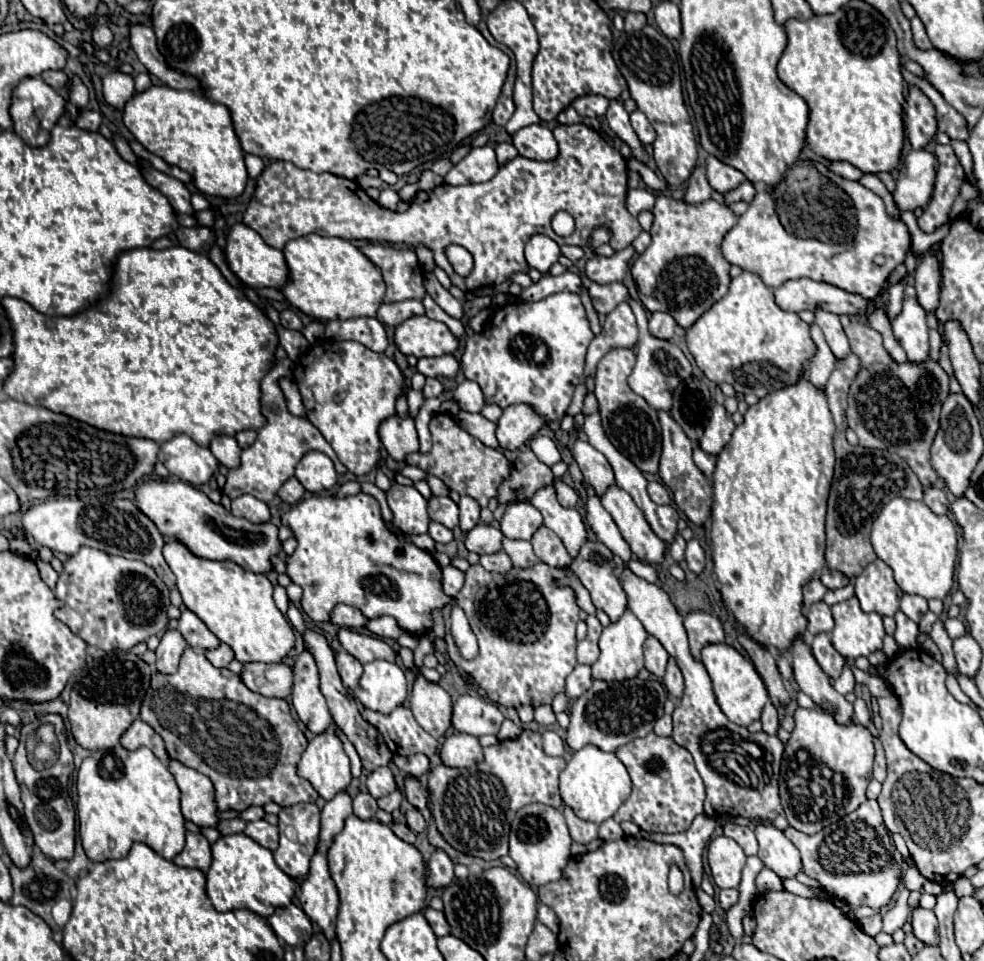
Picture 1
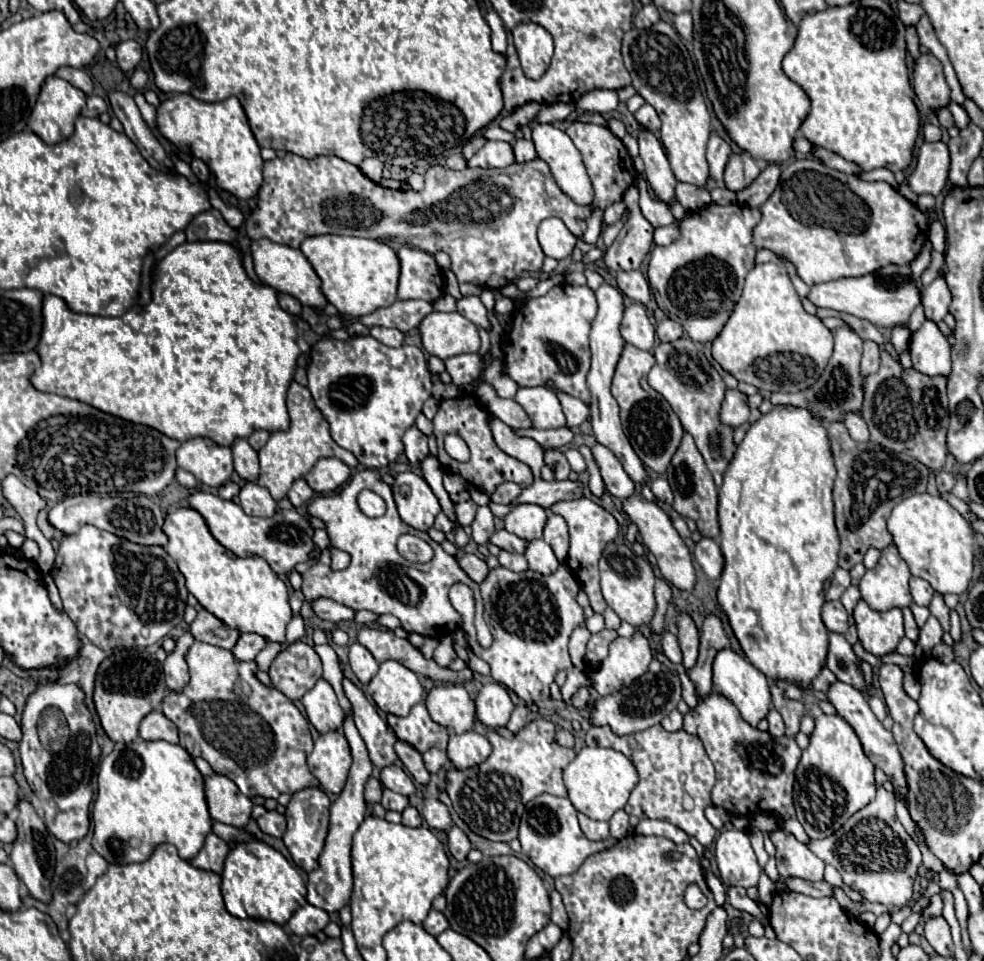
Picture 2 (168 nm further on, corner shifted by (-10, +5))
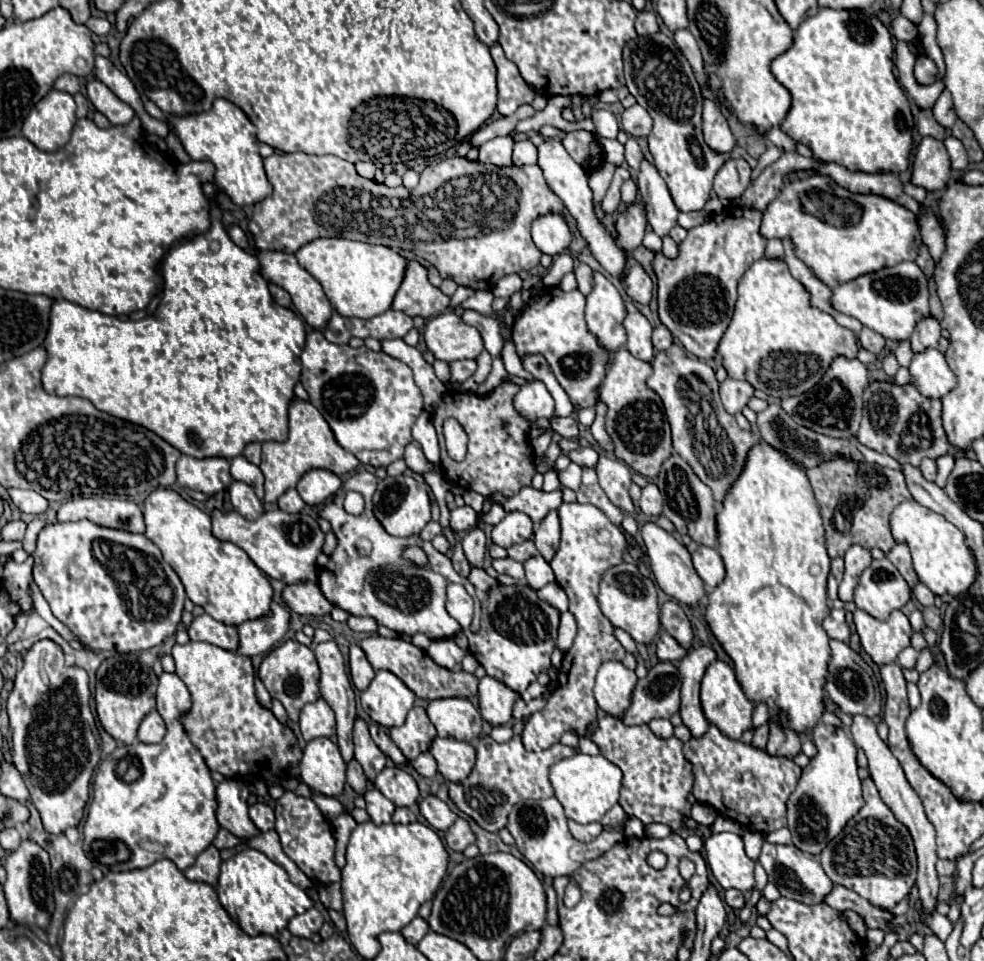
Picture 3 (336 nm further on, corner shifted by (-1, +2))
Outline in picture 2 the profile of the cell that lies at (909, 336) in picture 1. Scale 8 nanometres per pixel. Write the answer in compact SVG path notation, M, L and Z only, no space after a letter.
M925 321L923 327L913 333L909 353L913 359L913 369L923 375L947 377L951 373L951 345L931 321Z

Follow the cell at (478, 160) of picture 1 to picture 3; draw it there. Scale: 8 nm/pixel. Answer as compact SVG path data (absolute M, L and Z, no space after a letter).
M510 136L494 138L480 146L478 162L482 164L494 164L494 166L510 166L512 164L512 144L514 140Z

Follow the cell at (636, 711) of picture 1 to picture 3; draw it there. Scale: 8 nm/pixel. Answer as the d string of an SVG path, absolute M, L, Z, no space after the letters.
M658 662L648 670L648 676L638 680L632 702L622 714L626 726L648 724L654 718L670 718L680 708L680 678L672 662Z

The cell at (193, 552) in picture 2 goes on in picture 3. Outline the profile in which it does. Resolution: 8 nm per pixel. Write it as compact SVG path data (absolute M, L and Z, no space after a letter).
M160 488L144 502L144 522L146 536L160 548L164 560L180 576L186 596L196 606L202 606L214 620L228 626L240 626L242 622L270 614L274 596L272 584L242 548L212 536L210 516L206 512L186 502L178 492Z

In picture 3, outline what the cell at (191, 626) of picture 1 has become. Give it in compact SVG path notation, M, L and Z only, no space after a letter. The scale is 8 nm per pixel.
M208 614L196 616L188 628L188 636L190 640L196 642L208 642L214 646L220 646L224 650L236 652L238 648L238 632L234 626L226 626L218 620L214 620Z

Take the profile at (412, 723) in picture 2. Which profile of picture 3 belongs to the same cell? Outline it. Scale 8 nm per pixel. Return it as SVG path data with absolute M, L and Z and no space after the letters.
M412 708L406 716L402 726L390 728L390 738L402 750L408 760L414 760L418 754L430 748L432 740L436 738L436 728L428 720L424 708Z

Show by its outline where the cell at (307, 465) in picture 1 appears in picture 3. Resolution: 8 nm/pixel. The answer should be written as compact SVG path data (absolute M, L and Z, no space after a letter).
M318 468L318 470L306 472L300 478L296 490L306 504L316 506L316 504L322 504L326 498L330 498L332 494L336 494L340 486L342 486L342 480L334 472Z

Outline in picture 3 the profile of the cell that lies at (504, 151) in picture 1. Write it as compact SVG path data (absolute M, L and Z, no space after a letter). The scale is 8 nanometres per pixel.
M520 140L514 144L514 154L512 154L514 166L524 166L524 164L536 164L536 146L530 140Z

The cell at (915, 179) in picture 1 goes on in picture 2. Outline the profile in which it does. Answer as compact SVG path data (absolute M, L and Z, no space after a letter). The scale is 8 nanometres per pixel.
M925 141L917 157L917 167L911 173L907 183L917 195L921 193L939 195L947 185L947 175L949 175L947 145L943 141L937 141L937 143Z

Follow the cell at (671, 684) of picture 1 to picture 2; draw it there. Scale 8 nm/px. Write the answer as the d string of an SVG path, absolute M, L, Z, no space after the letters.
M679 613L677 617L677 639L683 651L683 667L691 669L699 655L699 629L695 627L689 613Z

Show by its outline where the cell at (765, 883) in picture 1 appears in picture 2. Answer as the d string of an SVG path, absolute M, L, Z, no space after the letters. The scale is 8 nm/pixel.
M781 879L789 891L797 891L797 893L805 893L811 897L833 897L833 885L829 885L827 881L821 883L811 883L811 881L803 881L803 879Z

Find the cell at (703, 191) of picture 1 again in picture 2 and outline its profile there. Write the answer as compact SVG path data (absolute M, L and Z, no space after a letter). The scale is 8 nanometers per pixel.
M711 133L707 145L707 161L709 161L711 179L715 179L719 185L723 183L723 169L725 163L729 161L729 155L731 155L731 145L725 139L721 139L717 133Z

